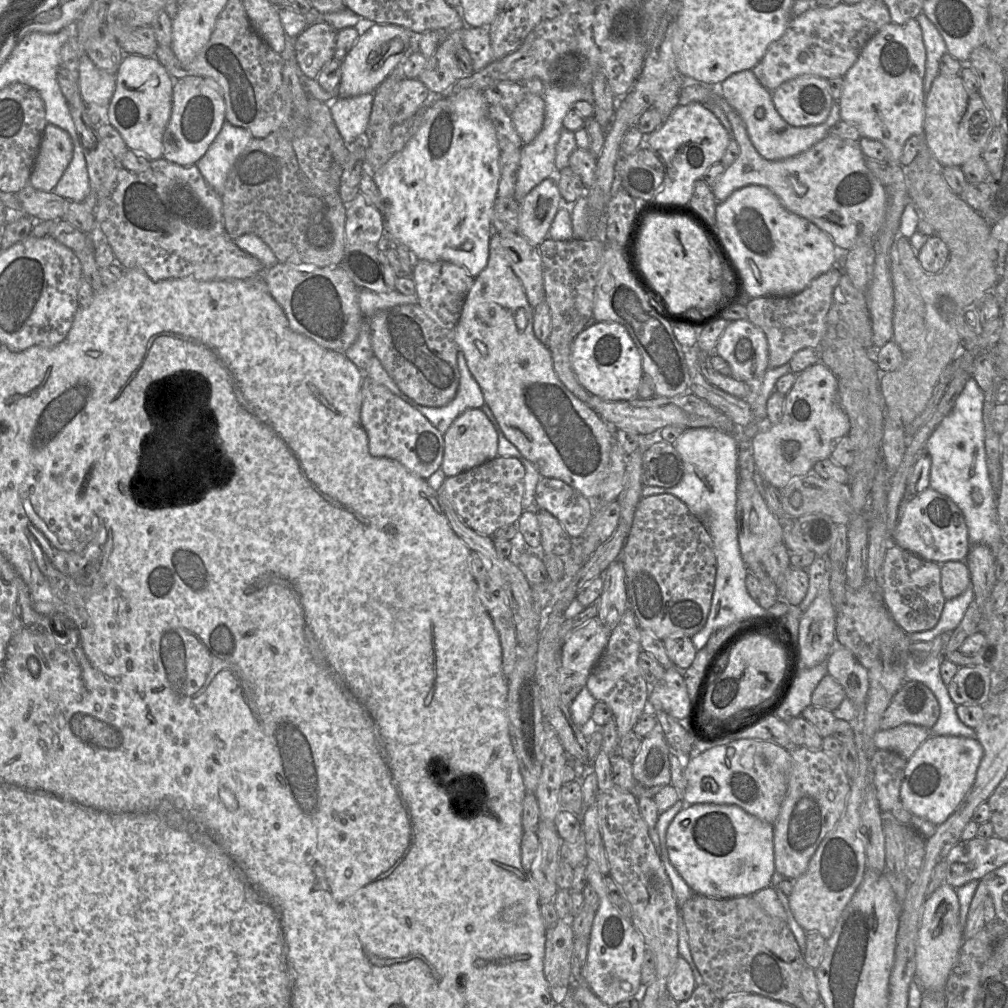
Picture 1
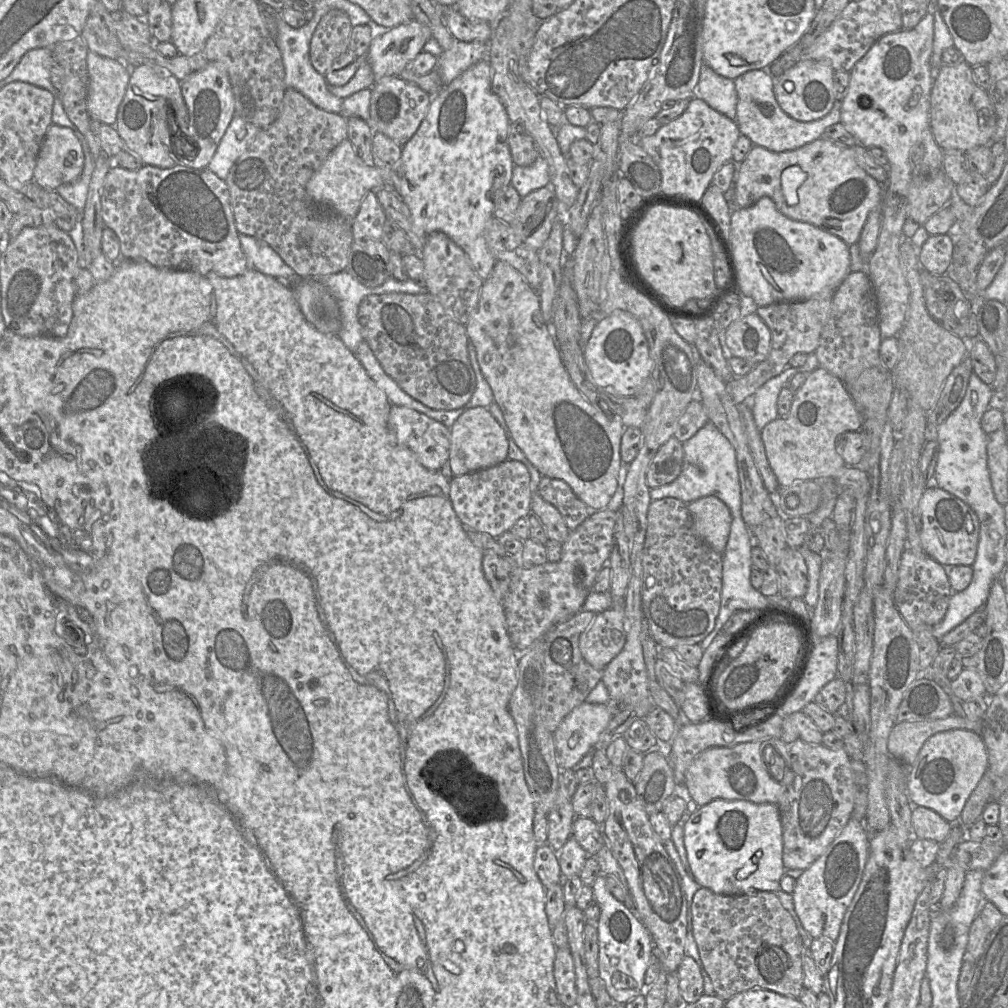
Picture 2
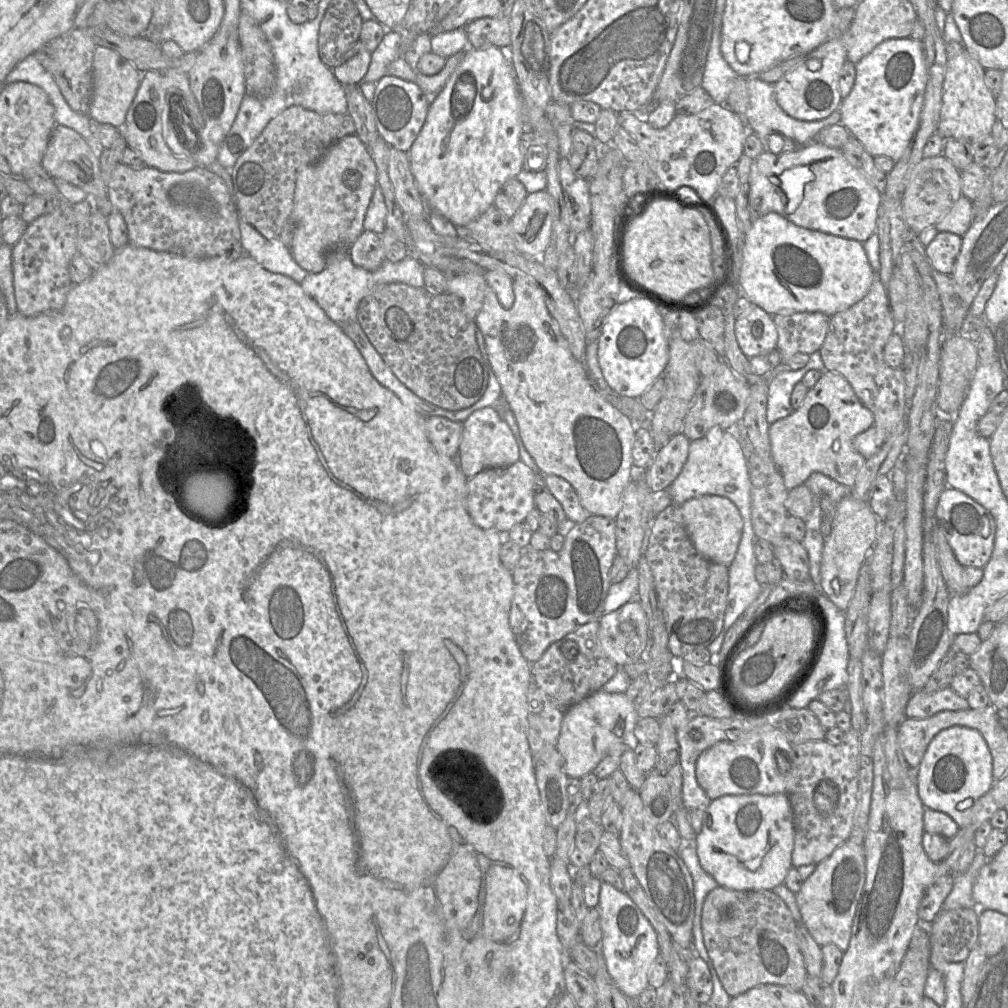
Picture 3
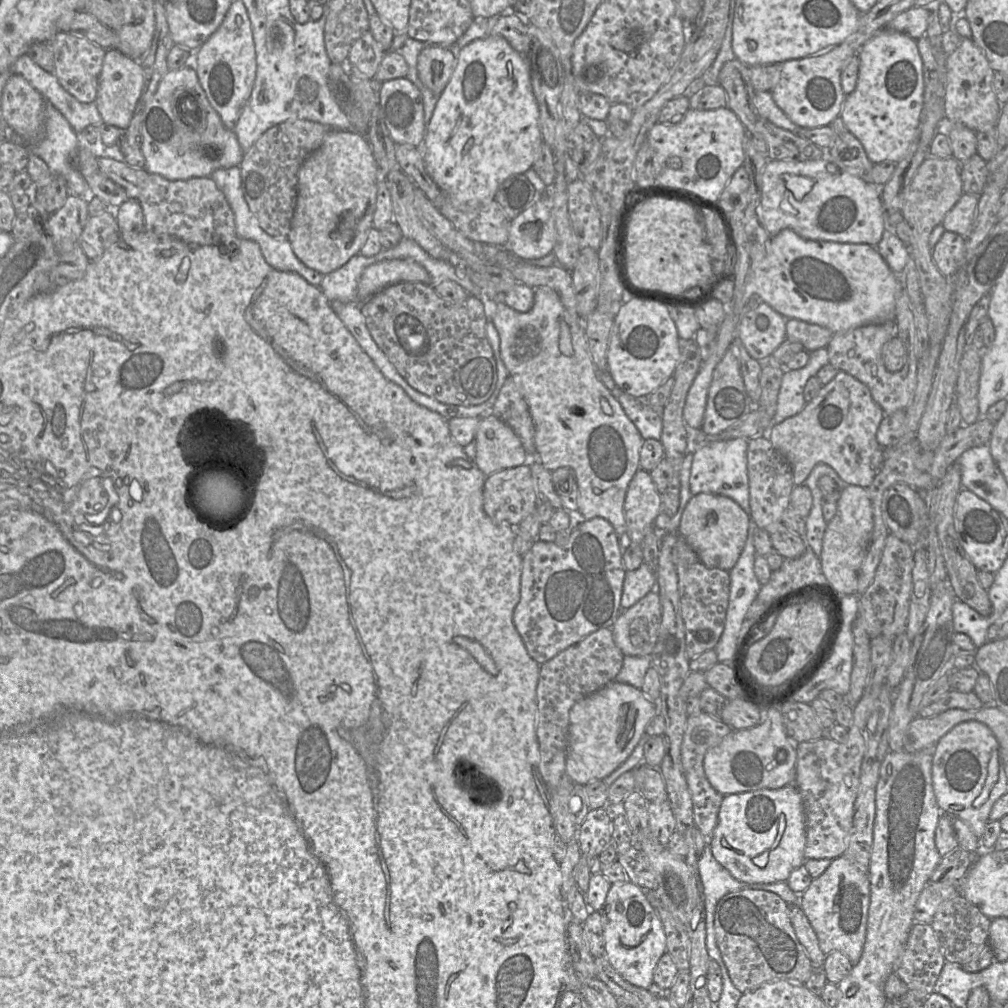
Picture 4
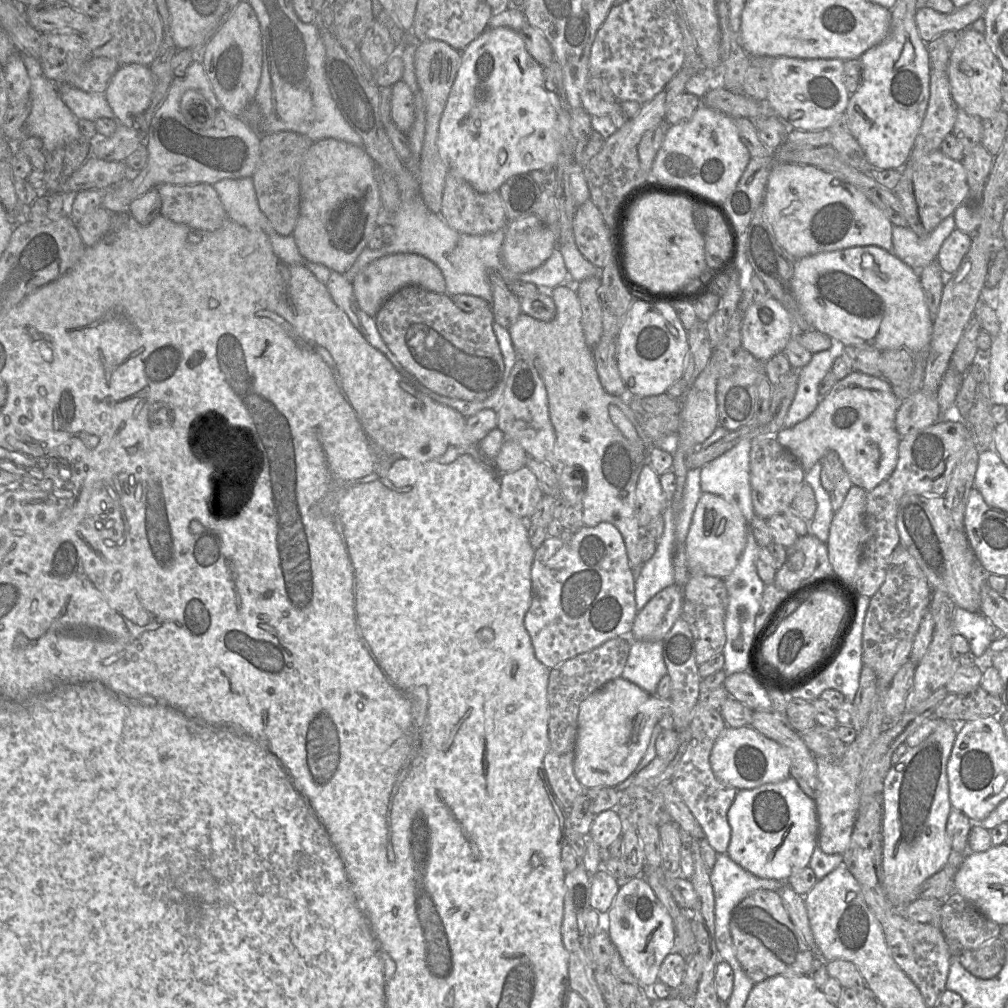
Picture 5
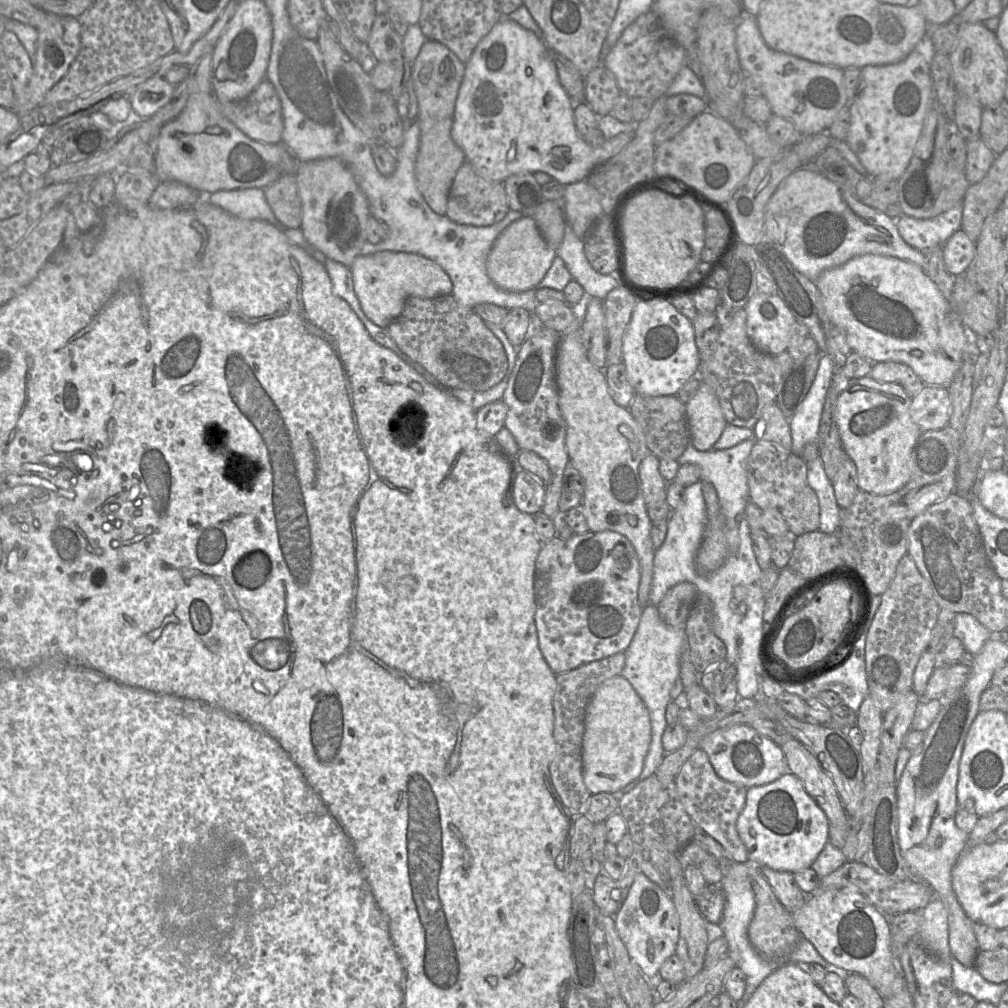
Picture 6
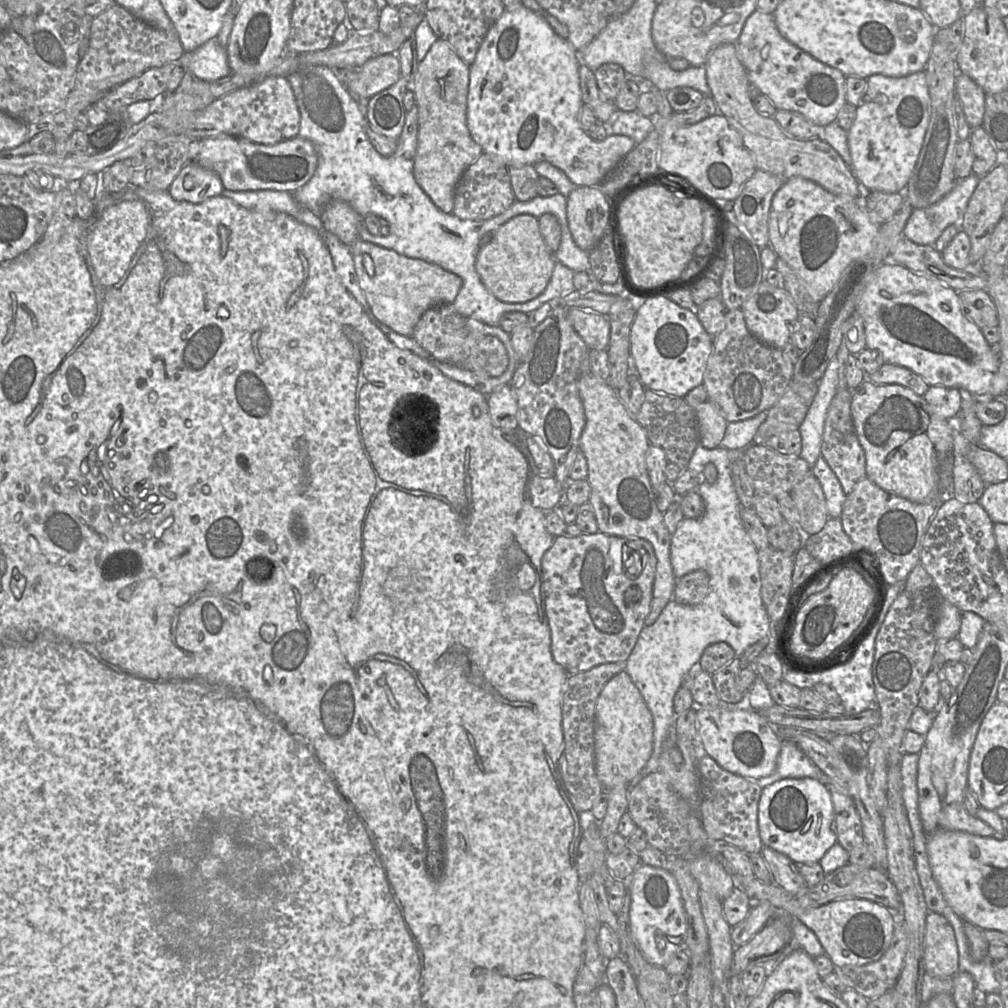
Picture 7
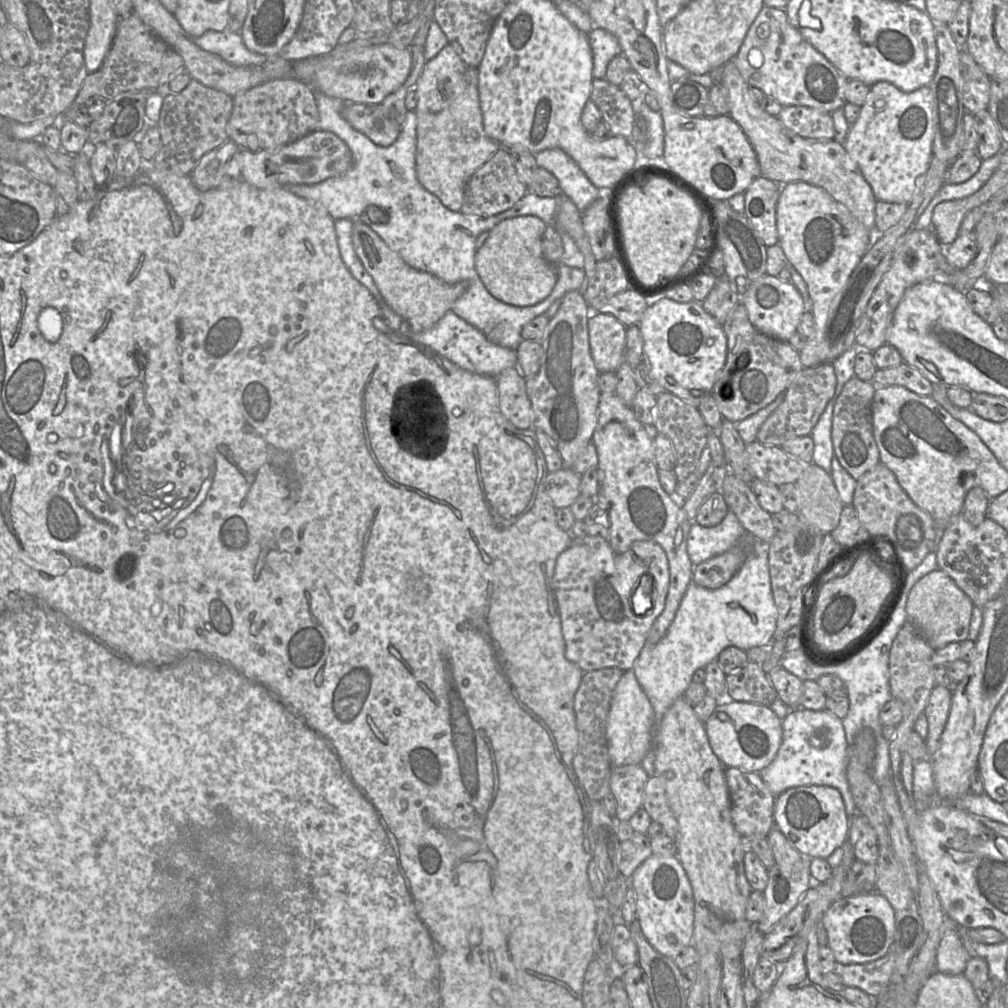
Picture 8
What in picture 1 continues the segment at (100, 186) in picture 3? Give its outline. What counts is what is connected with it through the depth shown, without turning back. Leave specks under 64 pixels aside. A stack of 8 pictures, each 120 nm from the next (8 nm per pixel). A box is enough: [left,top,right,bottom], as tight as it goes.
[29,124,73,192]

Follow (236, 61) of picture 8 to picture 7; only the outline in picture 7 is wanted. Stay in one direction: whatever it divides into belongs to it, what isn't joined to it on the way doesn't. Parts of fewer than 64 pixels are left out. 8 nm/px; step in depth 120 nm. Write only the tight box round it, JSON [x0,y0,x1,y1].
[177,38,230,82]

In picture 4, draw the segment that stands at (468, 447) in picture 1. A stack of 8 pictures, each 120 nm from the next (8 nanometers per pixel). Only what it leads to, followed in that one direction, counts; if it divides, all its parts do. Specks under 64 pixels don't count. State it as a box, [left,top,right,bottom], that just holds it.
[474,414,530,476]

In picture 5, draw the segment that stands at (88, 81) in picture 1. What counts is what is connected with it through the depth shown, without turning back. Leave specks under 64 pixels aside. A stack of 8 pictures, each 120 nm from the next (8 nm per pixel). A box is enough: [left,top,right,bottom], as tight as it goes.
[104,65,155,126]

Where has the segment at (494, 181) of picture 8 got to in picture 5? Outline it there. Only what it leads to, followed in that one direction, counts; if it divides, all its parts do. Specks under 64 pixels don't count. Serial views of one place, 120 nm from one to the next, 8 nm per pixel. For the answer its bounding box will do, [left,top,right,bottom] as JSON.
[439,172,509,235]

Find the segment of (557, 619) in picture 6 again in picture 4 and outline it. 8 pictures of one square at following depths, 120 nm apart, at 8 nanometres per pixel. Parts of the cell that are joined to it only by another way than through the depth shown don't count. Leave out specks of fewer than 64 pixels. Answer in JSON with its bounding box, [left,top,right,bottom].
[513,517,627,665]

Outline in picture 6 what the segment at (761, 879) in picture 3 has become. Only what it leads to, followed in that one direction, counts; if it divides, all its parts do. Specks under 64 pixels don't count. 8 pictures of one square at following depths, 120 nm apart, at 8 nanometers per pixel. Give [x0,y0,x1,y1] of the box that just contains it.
[736,772,829,873]

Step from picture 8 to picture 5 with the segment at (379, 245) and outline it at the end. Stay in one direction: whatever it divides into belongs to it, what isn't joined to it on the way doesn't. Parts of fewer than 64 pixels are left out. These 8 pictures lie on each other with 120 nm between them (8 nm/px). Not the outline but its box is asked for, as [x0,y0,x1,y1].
[353,253,446,317]

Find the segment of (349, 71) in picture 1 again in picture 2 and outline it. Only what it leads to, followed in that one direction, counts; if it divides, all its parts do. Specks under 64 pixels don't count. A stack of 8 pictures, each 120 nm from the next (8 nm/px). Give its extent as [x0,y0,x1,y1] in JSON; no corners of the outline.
[366,20,432,82]

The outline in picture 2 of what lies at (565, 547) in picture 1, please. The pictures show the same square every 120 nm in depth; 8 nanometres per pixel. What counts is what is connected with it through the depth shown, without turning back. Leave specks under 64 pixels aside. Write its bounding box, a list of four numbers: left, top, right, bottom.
[531,493,570,544]

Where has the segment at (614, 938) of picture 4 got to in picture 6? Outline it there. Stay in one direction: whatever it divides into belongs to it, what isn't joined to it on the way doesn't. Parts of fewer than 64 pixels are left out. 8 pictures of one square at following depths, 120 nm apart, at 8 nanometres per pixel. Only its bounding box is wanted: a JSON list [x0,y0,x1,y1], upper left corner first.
[614,873,679,978]

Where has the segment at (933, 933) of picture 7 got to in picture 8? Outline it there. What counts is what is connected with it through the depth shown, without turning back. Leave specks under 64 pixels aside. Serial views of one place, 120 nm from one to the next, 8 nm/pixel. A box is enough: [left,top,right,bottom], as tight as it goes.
[935,927,970,975]

